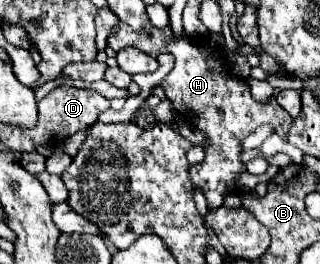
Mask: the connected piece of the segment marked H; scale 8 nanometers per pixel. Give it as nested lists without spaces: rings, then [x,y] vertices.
[[[118,22],[108,36],[108,46],[116,52],[120,48],[134,46],[154,58],[164,52],[174,56],[174,68],[160,82],[160,86],[164,88],[164,94],[172,102],[174,110],[188,124],[192,124],[196,130],[208,136],[210,144],[204,150],[206,158],[202,160],[202,164],[190,166],[190,176],[192,176],[192,184],[204,190],[210,210],[224,206],[224,196],[238,192],[236,180],[246,170],[240,160],[241,143],[244,138],[262,124],[280,126],[284,122],[286,124],[294,122],[290,116],[284,120],[284,110],[276,104],[276,100],[268,104],[256,102],[244,78],[234,74],[234,70],[230,68],[230,60],[224,56],[220,48],[212,46],[208,40],[194,40],[186,34],[176,38],[170,24],[166,28],[156,28],[152,24],[146,24],[142,30],[136,32],[128,24]]]

